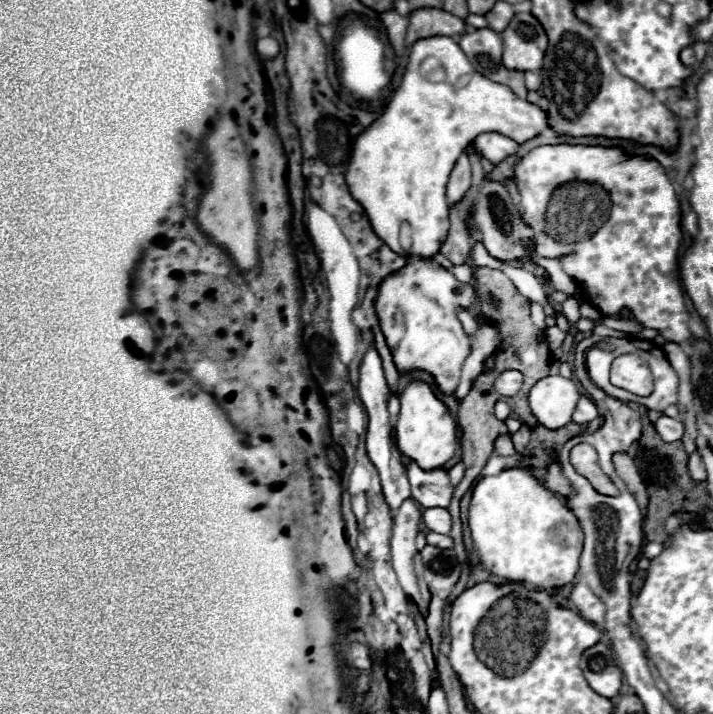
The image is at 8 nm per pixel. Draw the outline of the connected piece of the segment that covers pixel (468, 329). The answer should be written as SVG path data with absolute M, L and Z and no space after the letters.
M459 309L457 312L458 319L461 321L465 332L470 338L473 338L477 329L477 321L470 312Z

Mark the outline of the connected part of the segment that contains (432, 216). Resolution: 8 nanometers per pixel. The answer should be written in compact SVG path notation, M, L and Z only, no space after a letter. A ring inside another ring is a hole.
M451 37L419 39L409 55L409 65L403 81L383 115L356 137L345 172L349 193L365 209L375 235L385 241L391 251L407 257L433 257L439 253L441 243L449 231L449 203L445 199L445 183L465 147L483 131L495 131L511 137L517 143L525 143L539 135L547 127L547 113L537 105L519 99L509 87L493 83L473 69L467 55ZM407 223L411 227L411 247L405 253L399 243L399 229Z

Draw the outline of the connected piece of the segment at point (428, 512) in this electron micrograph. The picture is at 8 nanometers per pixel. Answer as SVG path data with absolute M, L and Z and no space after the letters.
M441 507L425 509L423 521L425 521L429 531L437 531L437 533L449 533L451 531L451 515L447 509L441 509Z

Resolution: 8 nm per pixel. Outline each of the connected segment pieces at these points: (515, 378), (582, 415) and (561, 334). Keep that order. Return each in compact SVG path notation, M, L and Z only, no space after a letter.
M505 371L497 379L497 391L503 397L511 397L511 395L515 395L519 391L521 383L523 383L523 375L519 371Z
M581 397L579 403L577 403L577 409L575 409L575 413L573 413L573 423L577 423L577 425L587 425L587 423L591 423L593 419L597 419L597 415L599 415L599 411L597 411L595 403L593 403L589 397Z
M557 325L547 329L547 341L549 341L549 349L551 349L551 351L555 351L557 347L561 347L563 339L565 339L565 331L561 331Z

